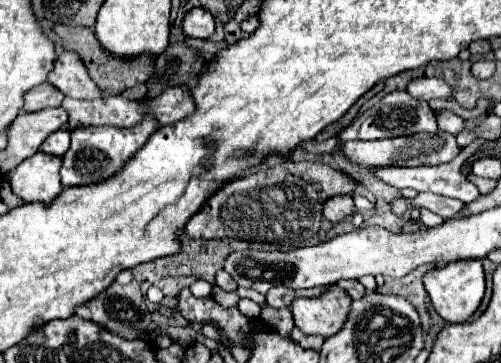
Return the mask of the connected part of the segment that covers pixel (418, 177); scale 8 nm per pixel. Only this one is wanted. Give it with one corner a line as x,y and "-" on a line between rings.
483,138
474,140
468,146
462,148
461,152
455,157
453,162
447,164
437,164
437,166
417,166
417,168
373,168
373,174
377,178
381,178
383,182
395,186
395,188
413,188
417,192
433,192
433,194
441,194
441,196
449,196
449,198
457,198
465,204
471,204
473,200
477,200
479,190
473,182
469,182
463,174
461,174
462,164
472,156
485,143

